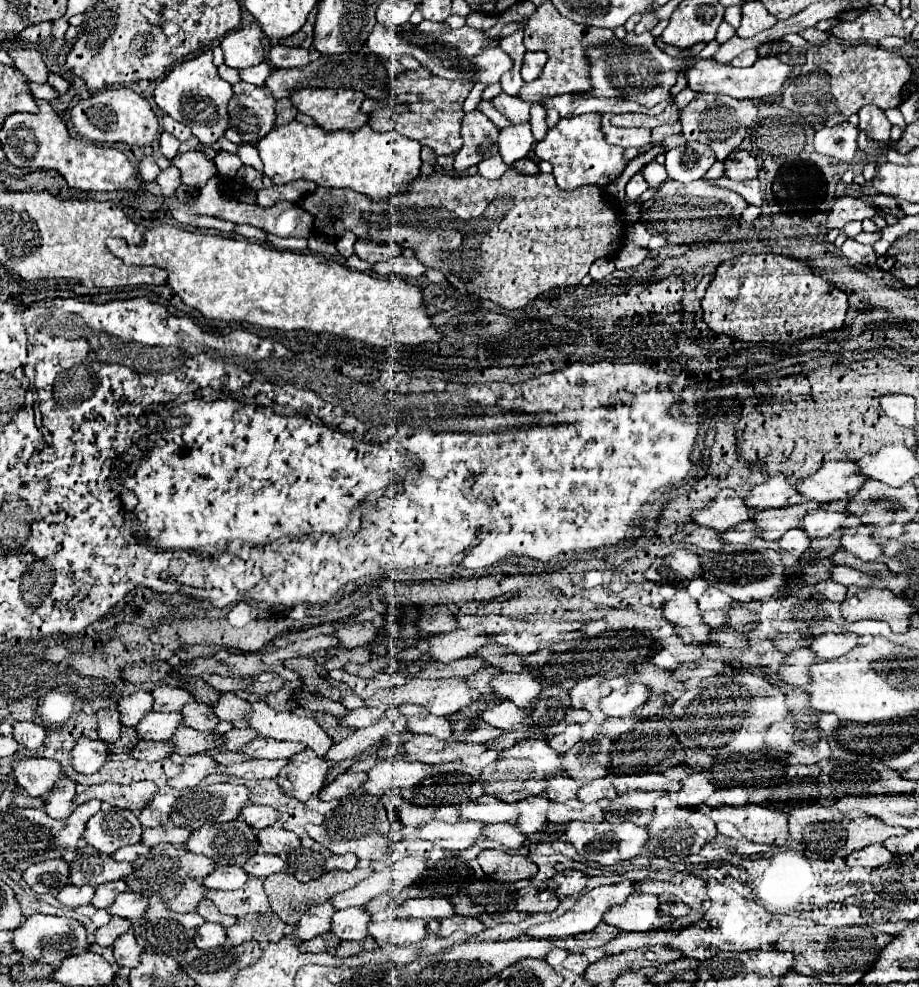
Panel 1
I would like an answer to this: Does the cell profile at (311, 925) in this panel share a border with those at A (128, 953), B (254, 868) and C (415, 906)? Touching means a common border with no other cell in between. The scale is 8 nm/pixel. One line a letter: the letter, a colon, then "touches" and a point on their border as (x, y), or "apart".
A: apart
B: apart
C: apart

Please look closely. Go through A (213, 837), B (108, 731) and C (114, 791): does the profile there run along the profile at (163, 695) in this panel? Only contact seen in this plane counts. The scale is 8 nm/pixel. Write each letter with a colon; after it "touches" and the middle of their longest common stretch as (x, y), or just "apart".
A: apart
B: apart
C: apart

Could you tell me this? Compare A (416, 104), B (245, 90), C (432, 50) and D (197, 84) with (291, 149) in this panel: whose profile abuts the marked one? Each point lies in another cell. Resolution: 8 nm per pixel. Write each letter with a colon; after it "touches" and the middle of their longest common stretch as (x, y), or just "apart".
A: touches (396, 131)
B: touches (264, 136)
C: apart
D: apart

